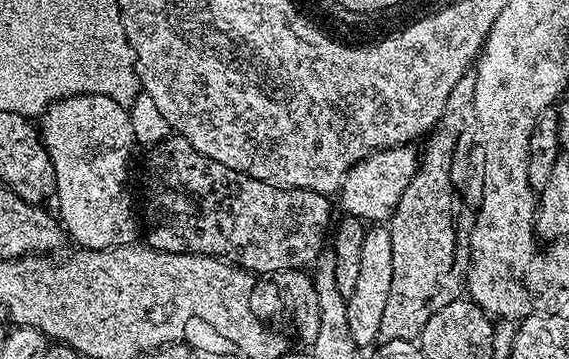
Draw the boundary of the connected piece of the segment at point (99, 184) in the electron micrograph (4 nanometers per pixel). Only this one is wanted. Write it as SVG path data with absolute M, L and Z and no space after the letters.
M103 94L61 98L40 115L40 133L56 172L56 214L65 233L69 237L71 234L84 250L111 250L131 245L140 234L140 210L134 207L134 194L130 191L130 157L136 151L136 143L129 109Z

